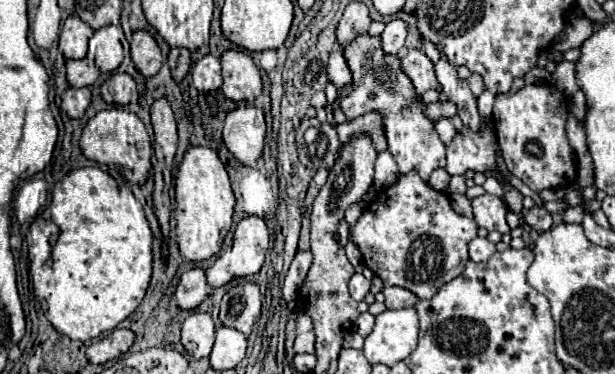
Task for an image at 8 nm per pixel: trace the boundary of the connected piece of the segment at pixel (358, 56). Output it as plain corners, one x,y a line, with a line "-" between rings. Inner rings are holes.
360,33
352,45
344,45
342,55
352,73
352,91
340,97
338,107
350,121
372,111
380,113
388,151
398,163
400,175
416,171
422,181
428,181
434,169
446,165
446,147
440,141
434,123
424,115
424,101
420,95
408,93
404,97
394,97
394,87
412,87
412,81
408,81
408,75
400,69
400,57
388,57
388,53
380,49
380,35
372,37
368,33

